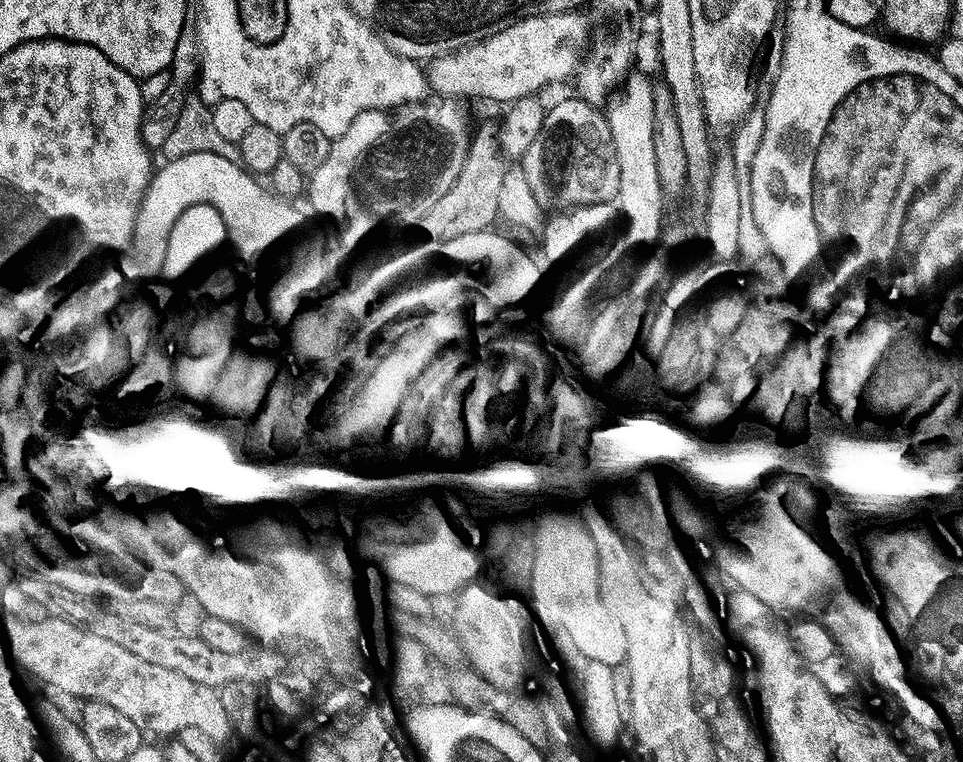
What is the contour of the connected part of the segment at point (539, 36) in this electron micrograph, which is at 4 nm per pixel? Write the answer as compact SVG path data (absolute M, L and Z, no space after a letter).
M573 10L513 19L501 32L495 32L479 44L467 44L465 48L437 56L426 68L429 89L445 98L482 96L504 106L523 96L539 93L539 88L547 84L567 81L589 45L590 20L584 14Z

